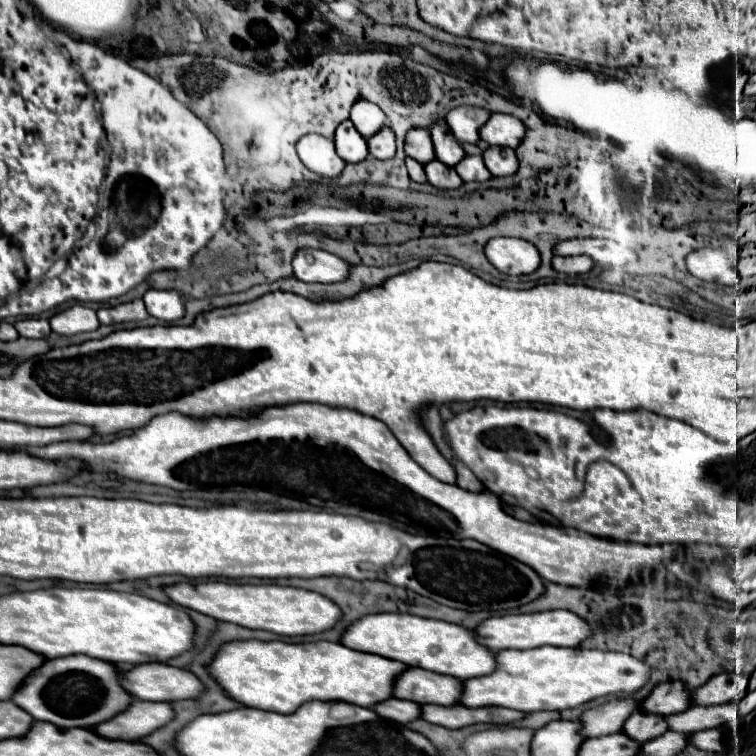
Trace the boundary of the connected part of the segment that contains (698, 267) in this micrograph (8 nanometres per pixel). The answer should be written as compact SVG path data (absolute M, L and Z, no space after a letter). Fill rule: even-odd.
M700 248L694 250L686 256L686 268L692 276L704 280L704 282L714 282L714 284L724 284L724 286L738 286L740 276L728 258L724 250L718 248Z

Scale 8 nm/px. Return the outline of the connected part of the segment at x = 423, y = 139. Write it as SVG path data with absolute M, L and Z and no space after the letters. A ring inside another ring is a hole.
M412 128L406 134L404 150L410 158L418 160L420 164L428 164L430 160L436 158L434 148L432 148L432 138L430 138L430 132L426 128Z

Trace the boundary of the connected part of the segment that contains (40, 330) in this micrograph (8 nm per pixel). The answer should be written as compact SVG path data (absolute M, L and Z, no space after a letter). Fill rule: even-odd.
M28 318L14 324L18 334L24 338L48 338L50 336L50 324L44 318Z

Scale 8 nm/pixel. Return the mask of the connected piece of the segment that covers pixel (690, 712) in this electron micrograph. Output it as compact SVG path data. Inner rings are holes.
M692 704L686 712L678 712L674 716L668 716L668 728L674 732L694 734L706 728L716 728L726 722L732 722L732 716L740 716L740 706L734 704L716 704L716 706L696 706Z

